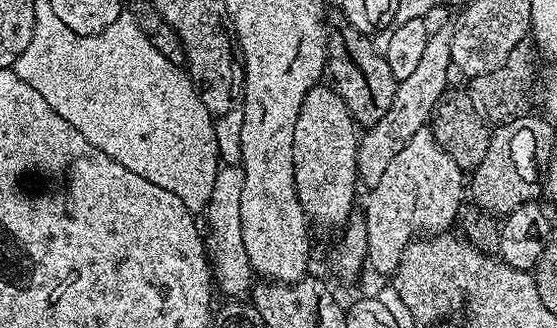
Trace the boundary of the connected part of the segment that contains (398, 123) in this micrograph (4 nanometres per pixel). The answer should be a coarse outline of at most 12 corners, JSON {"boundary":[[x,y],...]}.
{"boundary":[[450,32],[397,81],[392,104],[358,139],[368,188],[425,129],[449,87]]}

